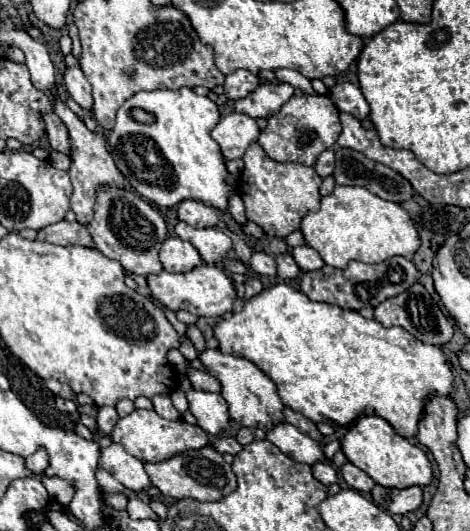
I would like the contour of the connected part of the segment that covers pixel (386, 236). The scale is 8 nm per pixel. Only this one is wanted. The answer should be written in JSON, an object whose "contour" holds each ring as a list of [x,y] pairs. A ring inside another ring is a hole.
{"contour":[[[336,185],[330,195],[322,197],[320,209],[302,219],[300,231],[306,245],[316,249],[324,263],[336,269],[344,269],[350,261],[382,263],[396,255],[408,257],[420,247],[418,231],[408,213],[398,203],[380,199],[364,187]]]}

